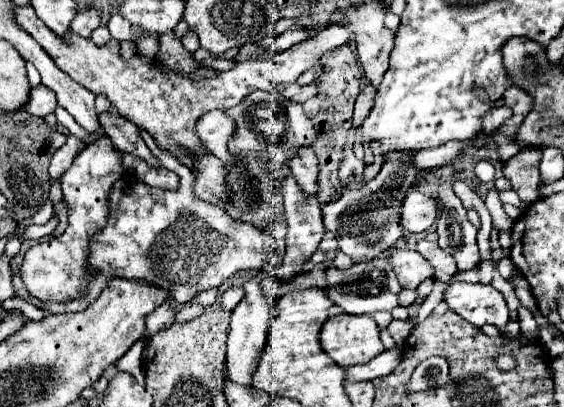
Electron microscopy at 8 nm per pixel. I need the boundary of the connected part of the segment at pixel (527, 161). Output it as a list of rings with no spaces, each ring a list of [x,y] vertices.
[[[525,147],[503,167],[503,175],[511,181],[513,191],[521,197],[523,203],[539,199],[539,161],[541,149]]]

